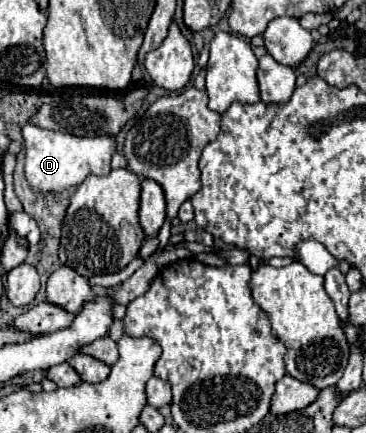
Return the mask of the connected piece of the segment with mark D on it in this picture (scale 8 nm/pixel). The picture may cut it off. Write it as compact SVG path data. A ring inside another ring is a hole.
M25 124L21 128L21 136L25 142L25 178L35 192L65 192L69 188L79 186L89 174L107 176L111 172L111 156L115 154L117 142L115 136L75 136L53 130L43 130L33 124Z

